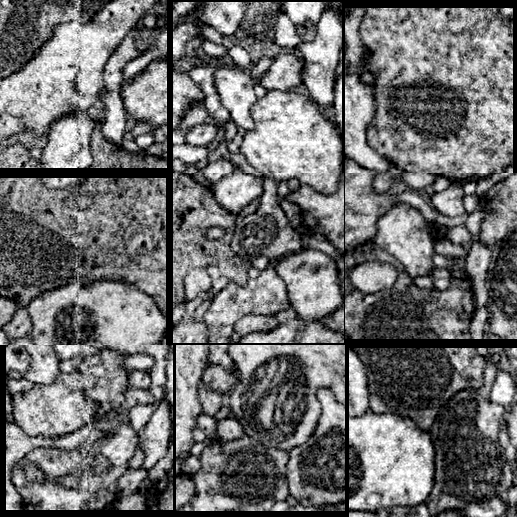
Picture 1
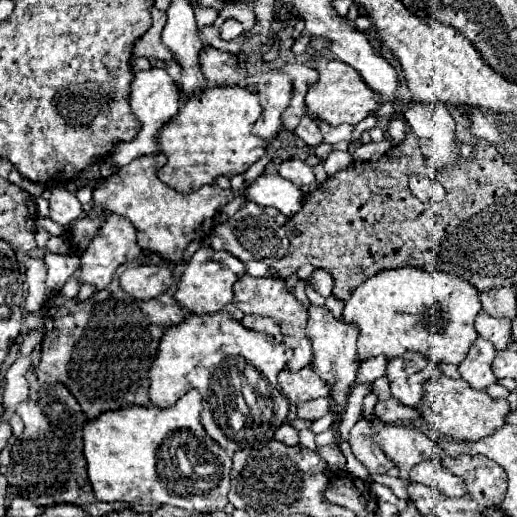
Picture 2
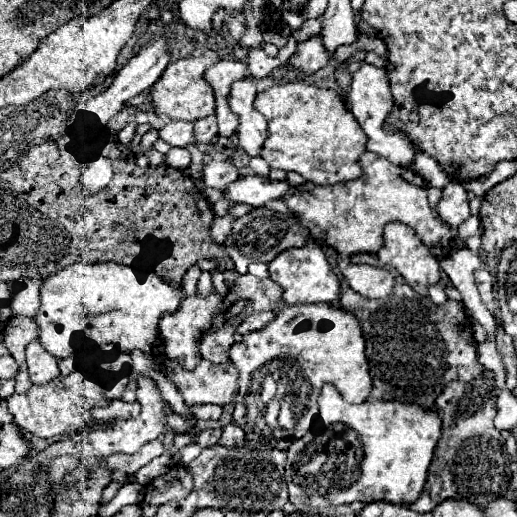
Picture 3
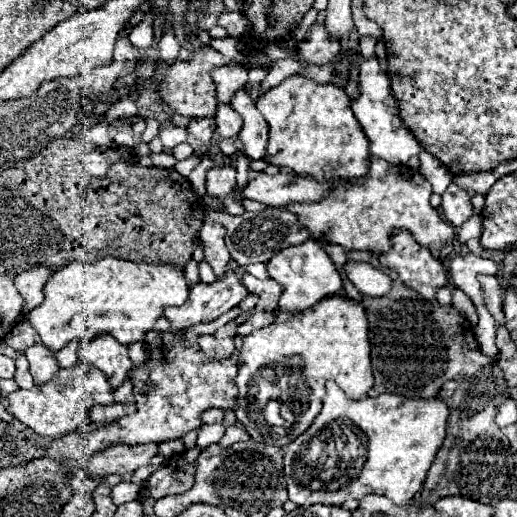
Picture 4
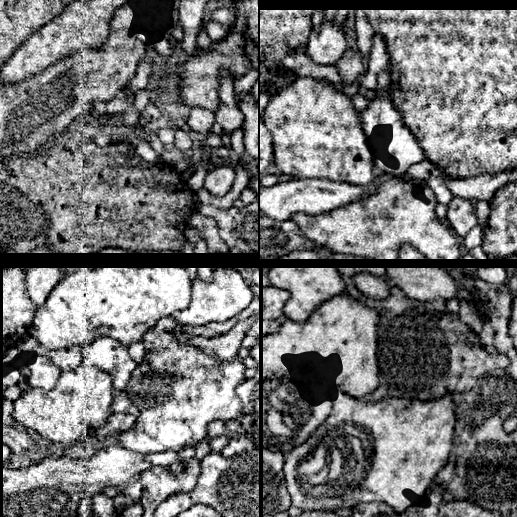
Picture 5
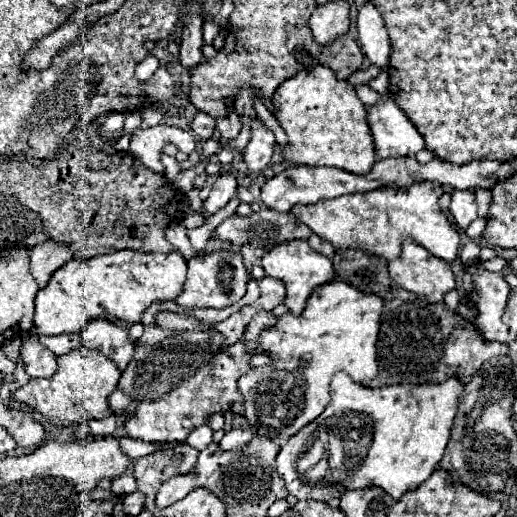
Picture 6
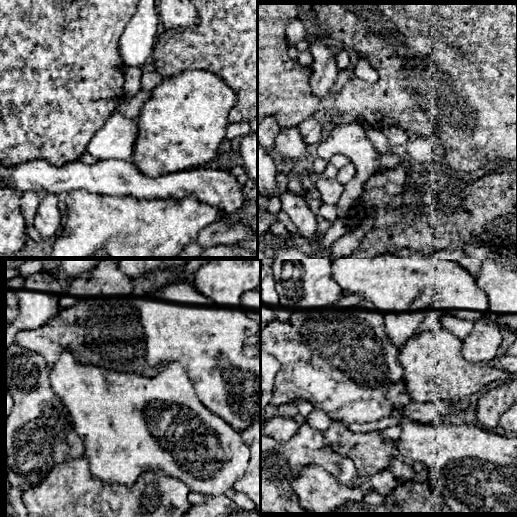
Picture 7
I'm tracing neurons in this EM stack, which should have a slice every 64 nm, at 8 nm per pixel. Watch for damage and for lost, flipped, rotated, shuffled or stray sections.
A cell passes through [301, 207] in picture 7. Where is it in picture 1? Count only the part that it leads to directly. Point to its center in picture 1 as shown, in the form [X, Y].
[219, 170]

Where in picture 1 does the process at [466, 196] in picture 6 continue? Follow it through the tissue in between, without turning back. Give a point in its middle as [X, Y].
[451, 204]

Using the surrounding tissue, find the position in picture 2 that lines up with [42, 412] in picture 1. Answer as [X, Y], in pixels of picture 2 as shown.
[479, 420]

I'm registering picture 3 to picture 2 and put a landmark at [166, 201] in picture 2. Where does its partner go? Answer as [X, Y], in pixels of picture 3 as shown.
[350, 201]

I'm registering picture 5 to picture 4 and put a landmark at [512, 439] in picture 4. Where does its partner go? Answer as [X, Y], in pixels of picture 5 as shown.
[516, 448]

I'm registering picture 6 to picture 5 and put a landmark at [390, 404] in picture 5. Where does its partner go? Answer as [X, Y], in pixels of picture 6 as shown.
[386, 395]

